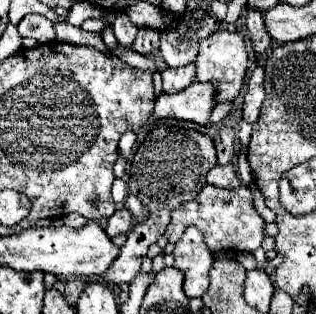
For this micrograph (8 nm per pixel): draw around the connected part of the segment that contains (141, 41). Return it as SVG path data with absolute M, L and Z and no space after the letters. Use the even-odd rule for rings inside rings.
M139 28L139 36L135 39L131 49L141 54L149 54L157 48L159 48L159 34L149 28Z

